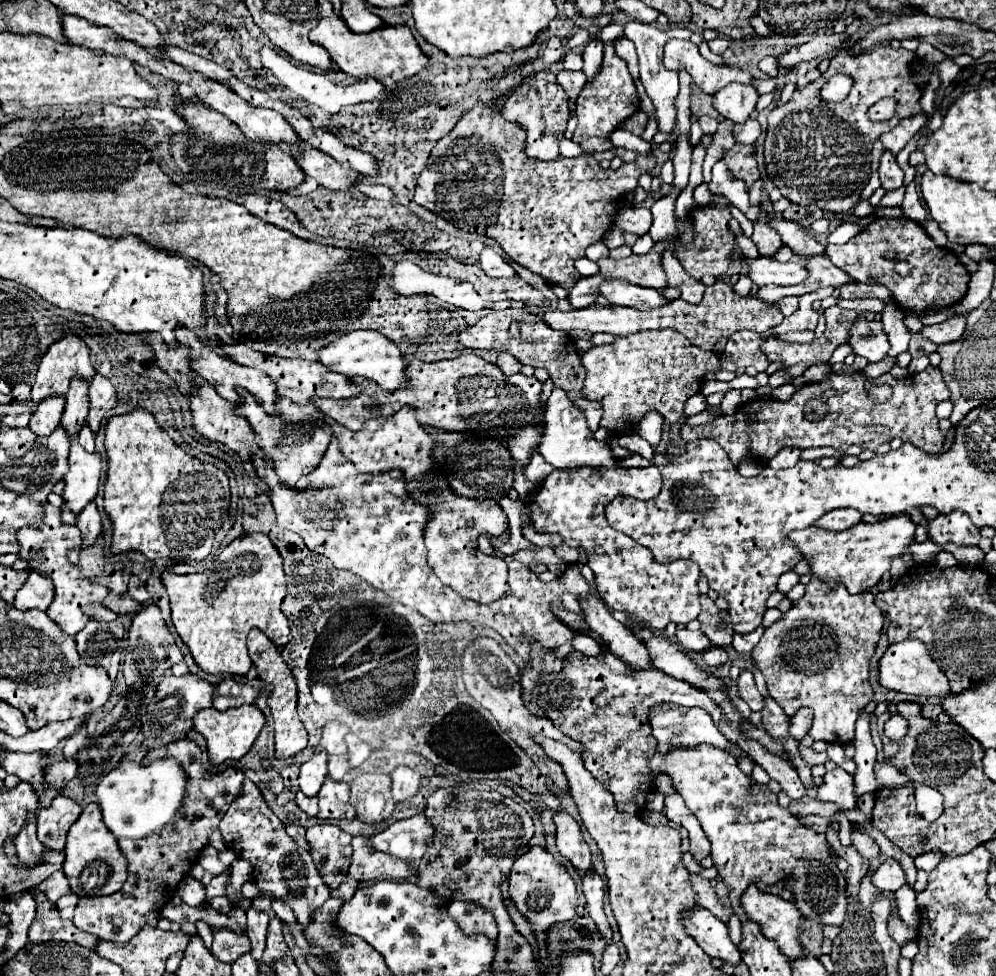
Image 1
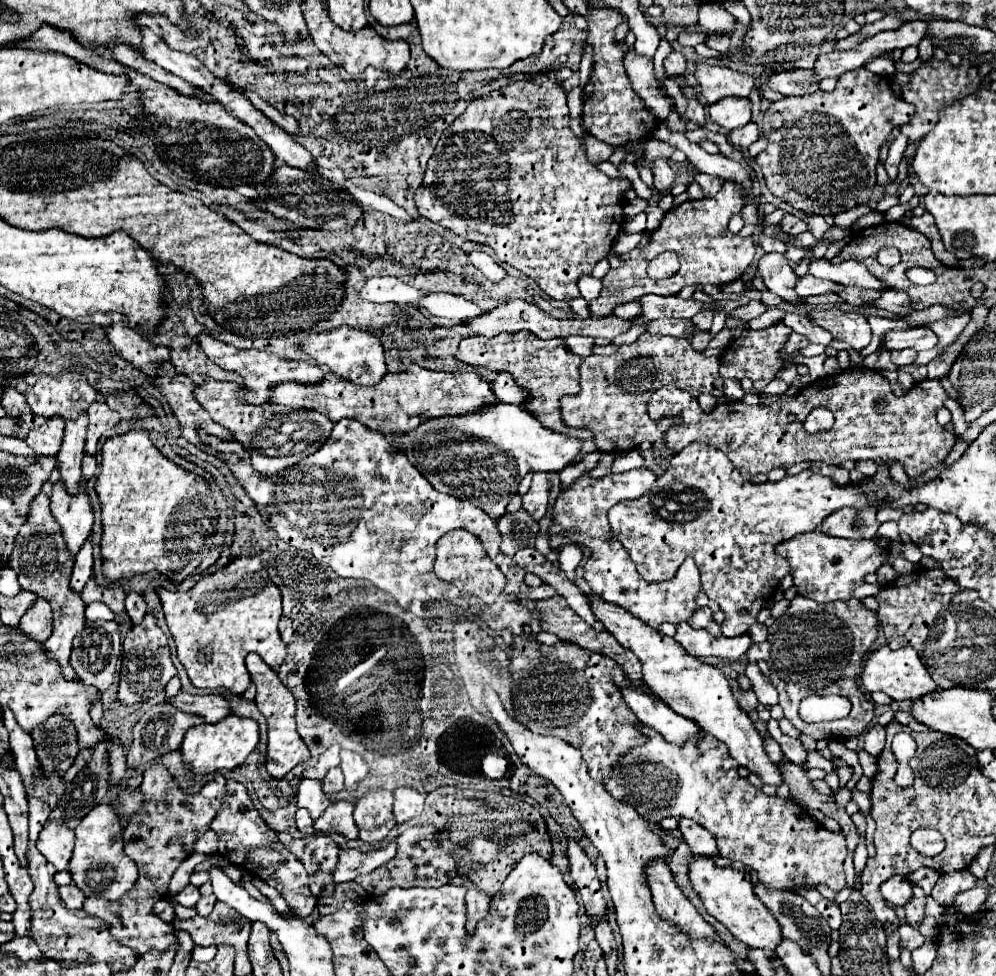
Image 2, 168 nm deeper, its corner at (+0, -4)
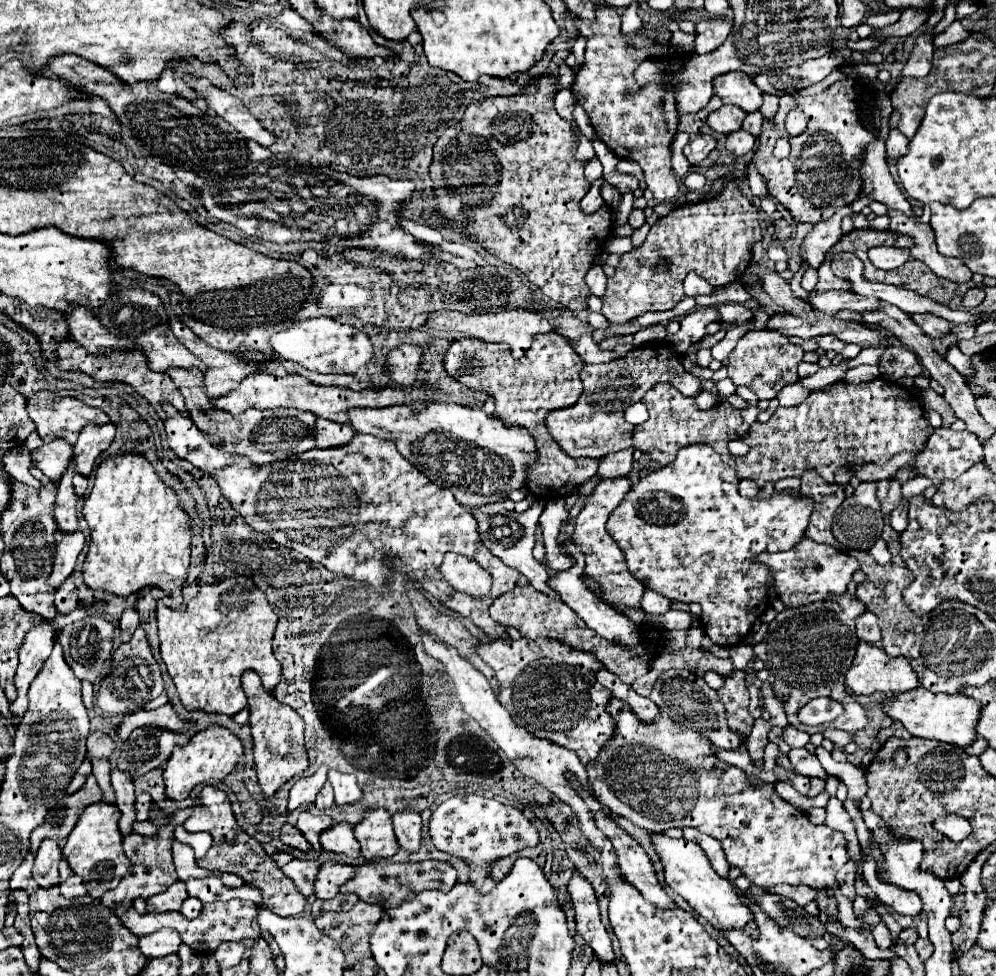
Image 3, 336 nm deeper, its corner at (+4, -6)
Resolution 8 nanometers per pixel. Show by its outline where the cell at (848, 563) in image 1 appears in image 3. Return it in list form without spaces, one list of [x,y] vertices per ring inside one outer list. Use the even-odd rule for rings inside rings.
[[[804,536],[796,548],[780,554],[760,554],[760,562],[764,562],[778,588],[778,596],[784,602],[784,606],[802,606],[816,600],[826,600],[832,596],[842,596],[846,592],[848,582],[852,582],[852,574],[860,568],[854,556],[848,552],[842,552],[830,544],[818,544],[812,538]]]

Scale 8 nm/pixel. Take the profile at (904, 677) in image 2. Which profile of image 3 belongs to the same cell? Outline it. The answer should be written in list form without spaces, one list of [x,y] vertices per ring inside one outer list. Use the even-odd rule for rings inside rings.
[[[860,642],[856,648],[856,658],[850,666],[850,670],[846,672],[846,686],[854,692],[854,694],[862,694],[862,696],[872,696],[874,692],[882,692],[882,694],[902,694],[902,692],[910,692],[920,688],[920,678],[914,672],[910,660],[906,660],[904,656],[896,656],[890,658],[882,648],[868,644],[868,642]]]

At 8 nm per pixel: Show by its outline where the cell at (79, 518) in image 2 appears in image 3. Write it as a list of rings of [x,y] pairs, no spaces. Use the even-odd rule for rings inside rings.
[[[56,530],[54,538],[56,538],[56,560],[54,560],[52,576],[48,578],[48,582],[52,584],[52,588],[58,588],[66,580],[66,576],[72,574],[76,558],[82,552],[86,540],[84,540],[82,530],[78,532]]]

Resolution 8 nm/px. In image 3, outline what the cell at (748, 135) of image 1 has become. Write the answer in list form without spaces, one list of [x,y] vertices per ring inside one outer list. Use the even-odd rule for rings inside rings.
[[[738,130],[738,132],[732,132],[726,136],[726,150],[736,158],[750,152],[754,148],[754,144],[756,144],[756,138],[746,130]]]

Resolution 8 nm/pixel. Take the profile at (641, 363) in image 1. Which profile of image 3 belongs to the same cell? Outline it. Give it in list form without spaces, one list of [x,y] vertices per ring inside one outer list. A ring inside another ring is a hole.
[[[646,344],[630,350],[628,356],[616,358],[606,364],[584,364],[584,368],[580,370],[580,380],[584,382],[584,392],[578,402],[570,408],[552,410],[546,416],[546,426],[552,438],[556,438],[566,454],[574,458],[602,458],[608,452],[632,448],[634,424],[624,420],[624,410],[642,400],[654,384],[674,384],[678,390],[684,390],[684,396],[694,398],[702,392],[704,382],[682,366],[680,354],[668,344]]]

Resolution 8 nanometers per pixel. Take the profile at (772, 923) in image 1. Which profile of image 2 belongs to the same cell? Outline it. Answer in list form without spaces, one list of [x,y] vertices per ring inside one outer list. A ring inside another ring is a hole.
[[[692,856],[688,860],[688,878],[696,894],[702,898],[708,914],[722,922],[740,942],[750,948],[762,948],[768,952],[774,952],[776,946],[782,942],[780,926],[768,912],[768,908],[760,900],[756,900],[748,872],[740,872],[734,868],[718,868],[712,858]]]

